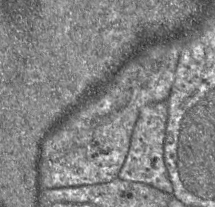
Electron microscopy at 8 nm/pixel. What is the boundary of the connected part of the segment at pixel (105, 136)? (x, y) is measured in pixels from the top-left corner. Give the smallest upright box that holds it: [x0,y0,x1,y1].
[40,35,183,189]

